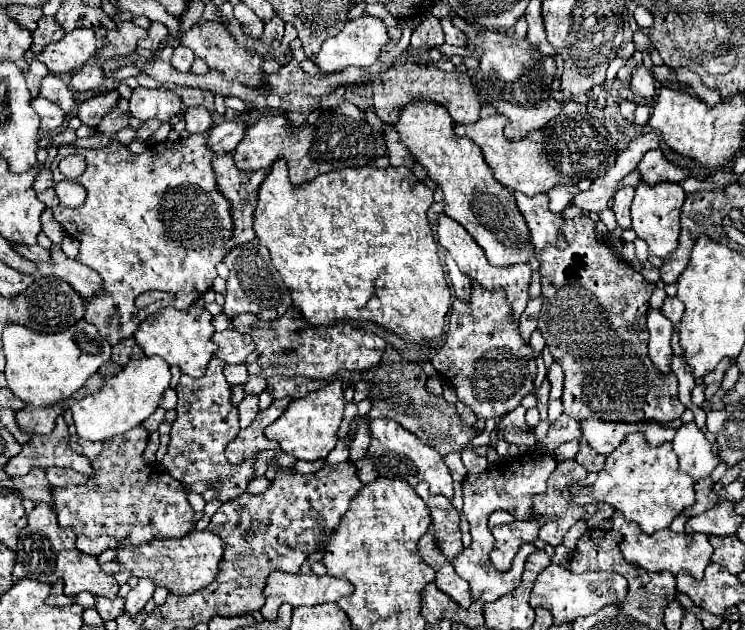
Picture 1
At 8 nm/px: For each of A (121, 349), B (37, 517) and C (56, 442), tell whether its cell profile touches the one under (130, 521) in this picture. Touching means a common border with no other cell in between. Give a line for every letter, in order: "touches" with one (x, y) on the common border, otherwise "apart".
A: apart
B: touches (73, 533)
C: touches (71, 468)

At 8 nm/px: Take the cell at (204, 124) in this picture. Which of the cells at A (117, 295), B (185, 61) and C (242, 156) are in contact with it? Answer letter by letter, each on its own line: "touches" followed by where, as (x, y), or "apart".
A: touches (198, 133)
B: apart
C: apart

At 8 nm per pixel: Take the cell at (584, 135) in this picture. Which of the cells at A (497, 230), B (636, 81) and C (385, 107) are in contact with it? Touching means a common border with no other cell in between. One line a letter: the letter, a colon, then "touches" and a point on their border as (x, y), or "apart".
A: touches (483, 157)
B: apart
C: touches (467, 124)

